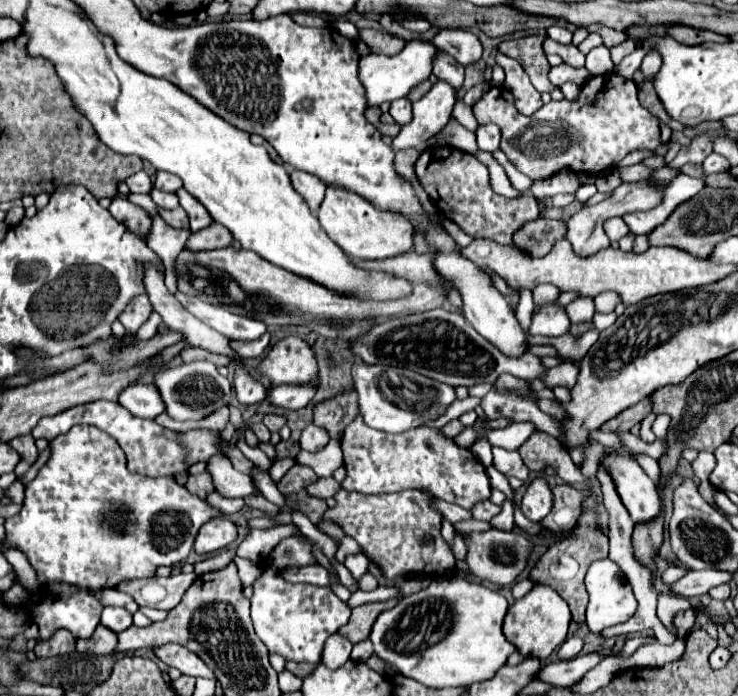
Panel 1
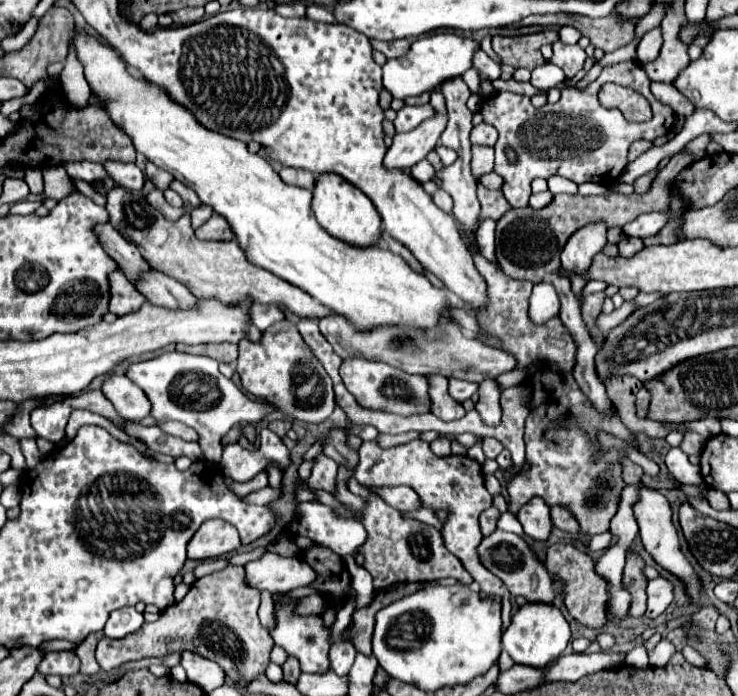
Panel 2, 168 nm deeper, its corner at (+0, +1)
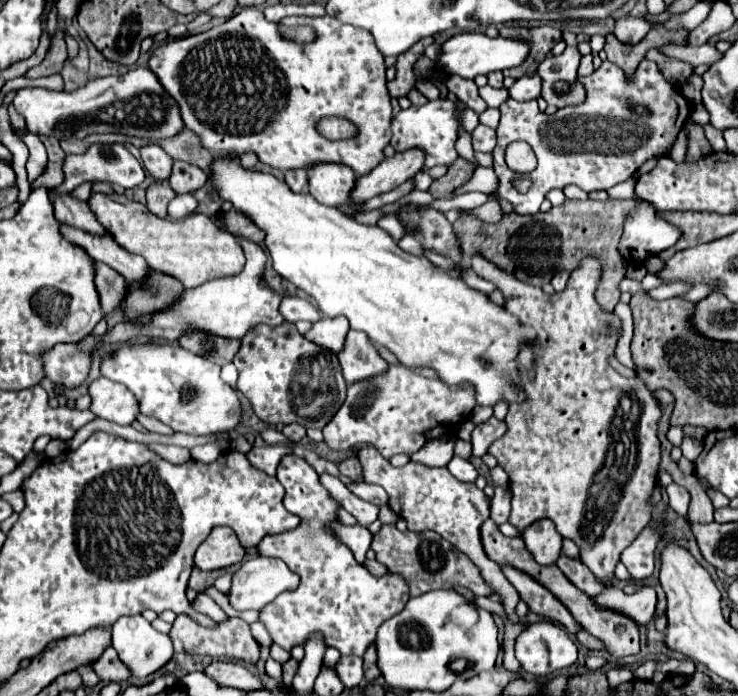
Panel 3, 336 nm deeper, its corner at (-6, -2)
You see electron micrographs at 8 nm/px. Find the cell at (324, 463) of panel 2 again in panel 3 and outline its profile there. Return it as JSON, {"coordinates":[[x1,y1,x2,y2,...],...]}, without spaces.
{"coordinates":[[323,473,321,481,323,481,323,487,331,493,331,497,337,499,357,519,357,523,361,527,369,527,373,521,377,521,377,515,379,515,379,507,377,505,361,501,337,477,333,477,329,473]]}

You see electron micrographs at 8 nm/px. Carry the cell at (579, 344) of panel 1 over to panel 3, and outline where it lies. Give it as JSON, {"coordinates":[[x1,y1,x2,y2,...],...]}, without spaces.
{"coordinates":[[698,284,692,287,691,291,687,292,685,295,683,295,681,298,690,301,692,303,696,303,705,297,707,297,709,294,711,294,711,289,704,285,704,284]]}

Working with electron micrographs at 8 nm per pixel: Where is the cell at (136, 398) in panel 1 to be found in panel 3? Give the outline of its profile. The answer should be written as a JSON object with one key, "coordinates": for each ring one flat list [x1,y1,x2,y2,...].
{"coordinates":[[99,377,89,385,89,397,89,411,93,411,99,419,131,425,139,415,139,405,135,403,133,393,115,381,107,381,105,377]]}

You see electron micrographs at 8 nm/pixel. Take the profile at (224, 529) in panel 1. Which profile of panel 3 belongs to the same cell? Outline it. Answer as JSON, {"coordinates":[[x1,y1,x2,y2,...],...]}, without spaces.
{"coordinates":[[215,527,209,537,199,545,195,553,195,565,201,571,225,569,239,563,245,557,245,551,237,535,229,527]]}

